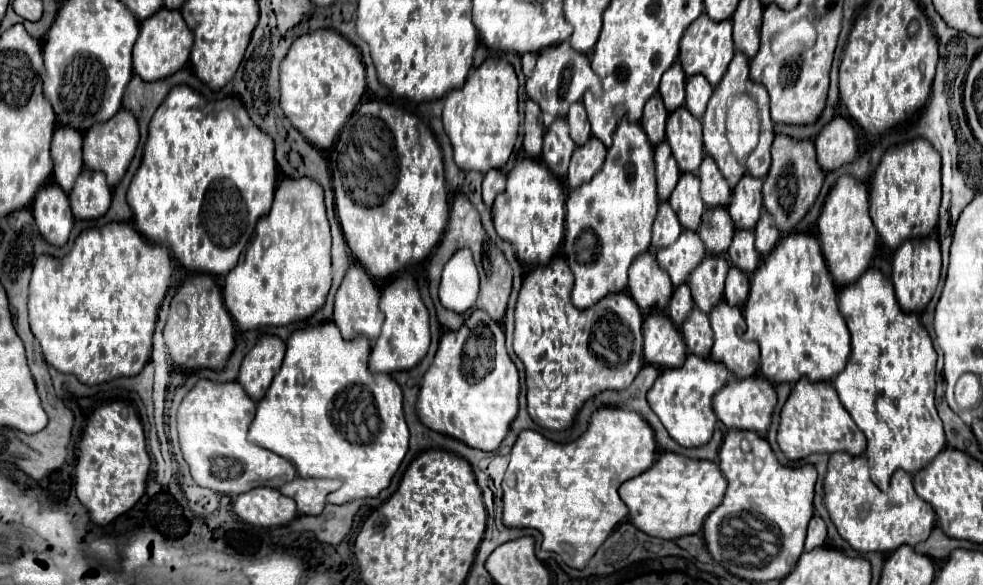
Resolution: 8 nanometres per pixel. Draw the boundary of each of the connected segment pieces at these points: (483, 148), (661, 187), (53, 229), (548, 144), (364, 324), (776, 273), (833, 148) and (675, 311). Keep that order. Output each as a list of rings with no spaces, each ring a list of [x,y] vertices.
[[[483,63],[471,71],[463,87],[447,93],[441,119],[451,139],[453,159],[459,169],[487,173],[489,169],[501,169],[507,163],[519,131],[517,89],[519,81],[513,65],[503,63],[491,67],[489,63]]]
[[[667,141],[655,145],[655,167],[657,167],[657,195],[661,201],[667,201],[681,175]]]
[[[49,183],[37,191],[33,199],[33,215],[47,243],[55,247],[67,243],[73,215],[71,207],[67,207],[67,193],[57,183]]]
[[[555,119],[551,127],[545,131],[543,137],[543,153],[541,159],[549,167],[549,171],[563,179],[567,175],[569,159],[575,151],[575,143],[567,131],[567,121],[565,119]]]
[[[353,263],[347,269],[347,275],[343,277],[343,283],[337,289],[333,321],[341,329],[343,339],[351,339],[351,337],[355,337],[359,333],[367,335],[369,339],[379,337],[379,329],[381,329],[381,323],[383,323],[383,313],[379,311],[379,289],[359,263]]]
[[[793,233],[779,241],[779,247],[759,261],[759,267],[751,273],[751,291],[743,307],[747,321],[745,339],[757,341],[761,347],[761,373],[771,383],[795,383],[807,377],[811,383],[829,381],[843,369],[851,351],[851,337],[847,335],[847,323],[839,315],[837,287],[827,271],[817,237],[809,233]]]
[[[843,115],[833,117],[815,137],[817,161],[825,171],[851,163],[857,155],[857,133]]]
[[[683,283],[683,285],[675,287],[675,291],[673,291],[673,297],[669,301],[669,317],[677,327],[681,327],[683,319],[687,319],[691,309],[693,309],[691,291],[689,291],[689,285]]]

